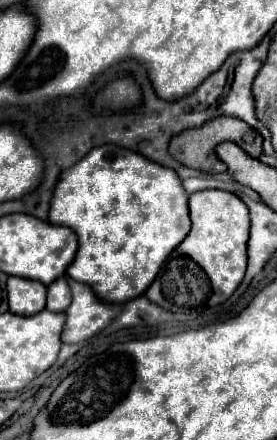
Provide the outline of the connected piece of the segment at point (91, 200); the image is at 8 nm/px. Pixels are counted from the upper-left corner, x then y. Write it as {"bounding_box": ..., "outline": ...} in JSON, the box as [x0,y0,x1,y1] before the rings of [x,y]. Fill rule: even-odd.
{"bounding_box":[48,143,192,303],"outline":[[[114,143],[94,147],[86,157],[58,177],[48,221],[76,231],[80,249],[66,273],[80,283],[88,283],[96,295],[108,303],[126,303],[136,299],[136,295],[142,295],[160,271],[164,259],[180,241],[184,241],[192,225],[188,193],[184,191],[176,171]]]}

